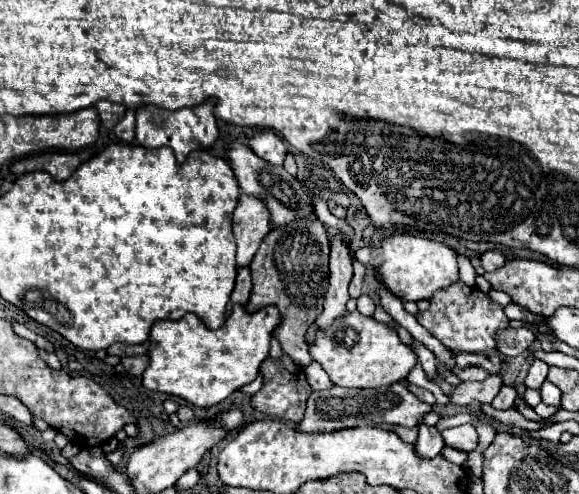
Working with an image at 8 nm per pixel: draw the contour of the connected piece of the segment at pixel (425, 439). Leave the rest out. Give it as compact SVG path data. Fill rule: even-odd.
M427 424L419 426L419 440L415 444L415 450L421 452L423 458L437 456L443 450L443 446L445 446L443 436L435 426L427 426Z

